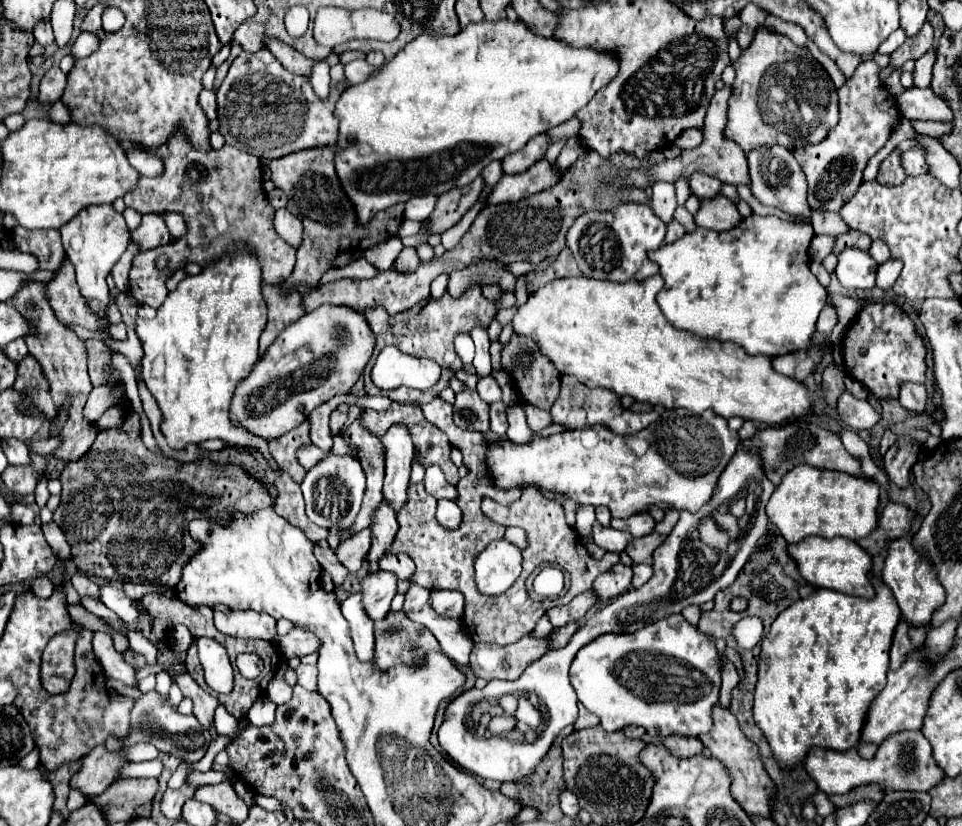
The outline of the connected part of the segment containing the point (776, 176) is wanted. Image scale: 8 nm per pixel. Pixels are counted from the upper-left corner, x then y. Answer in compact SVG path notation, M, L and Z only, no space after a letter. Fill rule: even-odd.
M770 145L770 147L758 147L748 153L748 165L750 165L750 177L752 177L752 193L764 201L764 205L774 205L782 211L788 211L790 215L802 215L798 211L810 211L806 201L806 177L802 167L792 155L792 149L782 145Z

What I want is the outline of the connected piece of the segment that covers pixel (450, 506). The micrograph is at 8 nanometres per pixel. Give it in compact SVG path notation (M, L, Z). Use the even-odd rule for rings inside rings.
M440 499L438 501L438 509L436 509L436 521L440 521L440 525L444 525L448 529L458 527L462 523L462 511L452 501Z

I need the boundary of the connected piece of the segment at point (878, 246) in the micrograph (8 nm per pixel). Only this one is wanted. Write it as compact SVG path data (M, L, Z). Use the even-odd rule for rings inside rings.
M872 241L872 247L870 247L870 257L878 263L878 265L882 265L882 263L886 263L888 259L890 259L890 251L886 249L886 245L882 245L882 241Z

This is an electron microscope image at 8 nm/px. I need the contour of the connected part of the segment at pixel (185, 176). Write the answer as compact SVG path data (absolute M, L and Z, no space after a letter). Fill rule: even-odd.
M182 133L174 135L166 145L158 149L148 149L148 147L142 149L162 159L164 173L154 179L140 177L138 187L124 195L126 205L136 209L140 215L176 211L184 217L188 231L184 237L168 245L154 247L152 251L134 257L128 281L130 281L130 293L136 297L140 305L150 305L158 309L168 295L164 283L174 271L182 269L186 263L208 265L210 261L214 261L216 255L222 253L222 249L226 249L226 253L234 251L238 243L250 243L252 247L256 247L258 259L262 263L262 277L268 285L282 285L290 277L296 263L296 249L290 247L274 229L276 209L268 203L268 197L262 189L262 171L258 157L250 153L242 153L234 147L222 147L220 151L212 149L210 153L198 153L196 149L190 149ZM212 199L214 203L218 203L220 207L218 211L222 211L222 243L218 241L218 233L214 233L216 225L212 225L214 213L210 213L208 207ZM162 253L170 255L170 265L164 271L156 271L154 259Z

